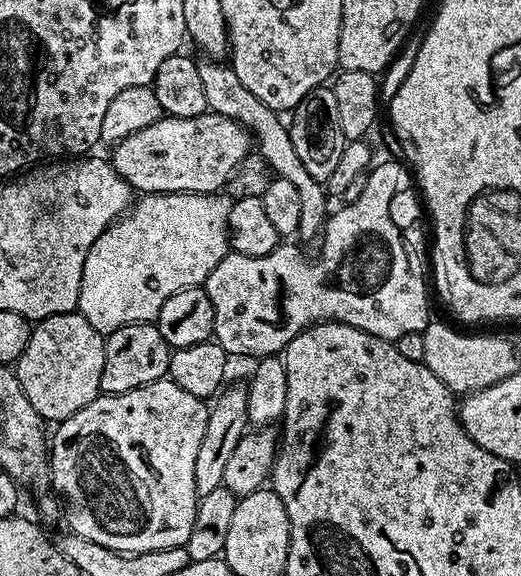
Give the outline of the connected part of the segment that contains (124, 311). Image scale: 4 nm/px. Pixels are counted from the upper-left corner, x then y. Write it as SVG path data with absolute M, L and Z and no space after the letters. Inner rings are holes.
M181 193L179 195L141 194L139 198L129 206L127 212L121 215L115 223L111 223L98 237L98 241L94 241L94 245L90 245L90 253L86 253L86 265L82 269L82 285L80 286L80 301L78 304L80 314L86 317L86 321L90 321L90 325L94 325L94 329L98 329L102 333L117 331L131 323L150 323L156 320L158 313L162 309L162 305L166 305L166 301L171 295L187 287L199 287L203 285L203 283L208 280L209 273L218 265L218 261L222 261L224 256L229 254L229 206L229 200L220 193L213 193L211 195L193 195L191 193Z

